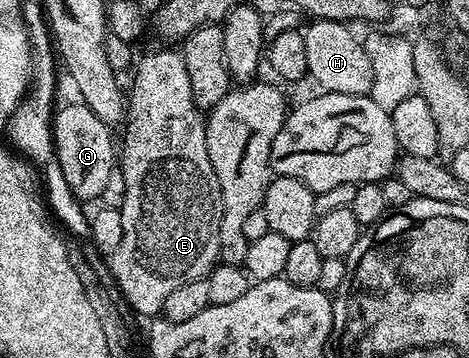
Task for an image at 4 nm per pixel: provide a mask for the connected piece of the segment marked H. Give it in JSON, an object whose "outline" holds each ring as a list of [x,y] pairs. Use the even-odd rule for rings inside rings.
{"outline":[[[313,21],[308,28],[304,28],[304,46],[307,50],[307,63],[309,77],[315,81],[322,92],[335,94],[349,94],[368,96],[373,85],[373,67],[367,55],[364,36],[353,30],[356,29],[348,22],[340,21]]]}

